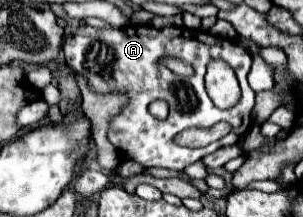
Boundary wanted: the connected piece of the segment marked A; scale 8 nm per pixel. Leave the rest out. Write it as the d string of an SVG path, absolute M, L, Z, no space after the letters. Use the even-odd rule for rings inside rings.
M79 26L79 28L75 28L65 38L65 42L63 42L63 54L65 54L67 62L79 74L83 74L97 92L111 92L111 90L123 92L125 90L125 94L129 96L129 106L113 120L111 130L109 130L109 140L111 140L111 144L121 154L131 156L133 160L137 160L145 168L155 166L155 168L167 168L167 170L185 170L189 164L193 164L197 160L203 160L207 154L215 152L217 148L239 144L239 140L243 138L243 134L249 130L249 126L252 124L252 110L256 100L255 92L247 84L247 74L249 74L249 68L251 68L251 54L245 48L241 48L237 42L231 42L229 38L213 36L213 34L203 32L203 30L191 30L189 32L187 28L177 28L177 26L169 26L169 28L161 28L161 30L157 30L153 26L139 26L139 28L103 28L103 30L91 28L91 26ZM165 58L183 60L195 72L191 76L179 76L179 74L171 72L163 64ZM209 60L225 60L235 70L237 80L241 84L241 100L233 108L219 110L209 100L209 96L205 92L205 84L203 84L203 76L205 76L205 68L207 68ZM155 100L165 100L169 104L169 116L165 120L159 120L159 118L155 118L149 112L149 104L155 102ZM219 120L225 120L225 122L231 124L231 132L225 138L221 138L219 142L213 142L211 146L205 146L205 148L199 148L199 150L185 148L185 146L181 146L181 144L175 142L175 136L181 130L187 130L187 128L211 128Z

